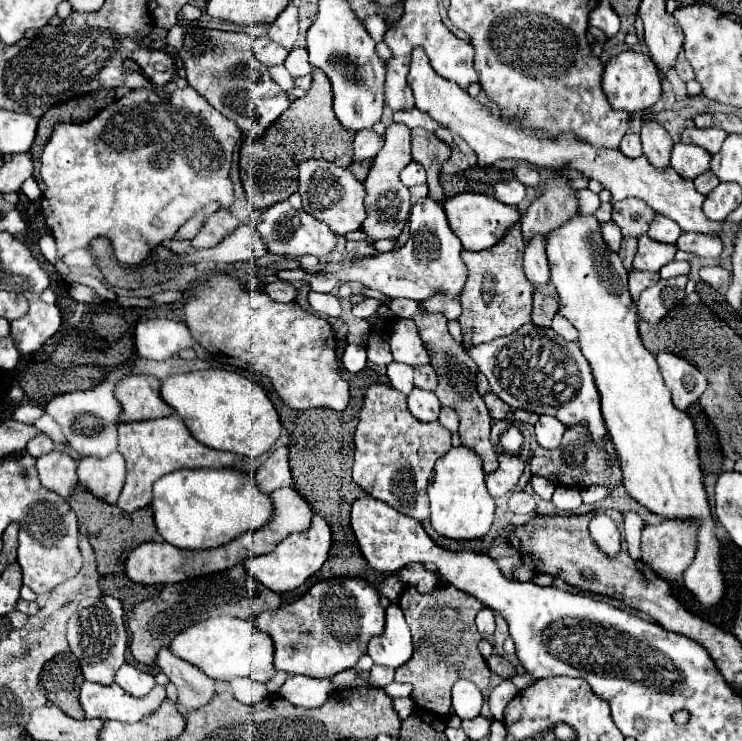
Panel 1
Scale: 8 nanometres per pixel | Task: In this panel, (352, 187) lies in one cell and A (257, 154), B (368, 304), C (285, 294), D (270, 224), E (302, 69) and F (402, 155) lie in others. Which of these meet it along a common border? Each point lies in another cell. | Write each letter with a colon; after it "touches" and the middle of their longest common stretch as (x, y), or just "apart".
A: touches (316, 158)
B: apart
C: apart
D: touches (319, 221)
E: apart
F: touches (364, 205)

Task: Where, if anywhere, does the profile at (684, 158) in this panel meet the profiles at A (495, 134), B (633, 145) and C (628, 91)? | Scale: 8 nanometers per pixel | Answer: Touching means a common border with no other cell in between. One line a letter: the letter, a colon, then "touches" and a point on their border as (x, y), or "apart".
A: touches (680, 175)
B: apart
C: apart

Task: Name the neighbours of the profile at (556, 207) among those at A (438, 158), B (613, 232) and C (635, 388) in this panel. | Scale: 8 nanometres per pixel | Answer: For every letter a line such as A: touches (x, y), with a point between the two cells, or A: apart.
A: apart
B: apart
C: touches (559, 226)

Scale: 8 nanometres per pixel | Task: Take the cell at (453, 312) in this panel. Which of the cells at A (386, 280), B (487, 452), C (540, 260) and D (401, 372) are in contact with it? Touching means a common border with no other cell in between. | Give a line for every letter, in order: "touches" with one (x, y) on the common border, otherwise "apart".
A: touches (442, 292)
B: touches (431, 313)
C: apart
D: apart

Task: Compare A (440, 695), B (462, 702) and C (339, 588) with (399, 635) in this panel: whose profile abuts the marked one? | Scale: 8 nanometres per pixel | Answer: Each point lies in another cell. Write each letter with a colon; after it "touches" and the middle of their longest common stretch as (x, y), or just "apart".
A: touches (410, 634)
B: apart
C: touches (379, 632)

